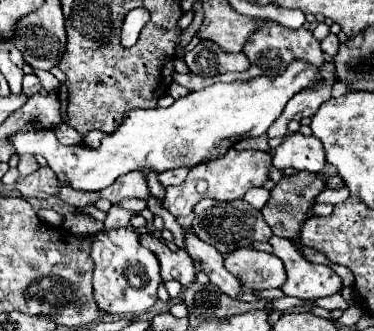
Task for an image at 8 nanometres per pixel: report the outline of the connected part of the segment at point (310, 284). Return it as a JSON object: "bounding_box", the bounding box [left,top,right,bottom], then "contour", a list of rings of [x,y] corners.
{"bounding_box":[269,237,341,299],"contour":[[[271,237],[269,239],[273,253],[285,263],[287,281],[283,283],[281,291],[289,297],[299,299],[321,299],[327,295],[335,295],[341,291],[341,279],[329,265],[315,265],[309,263],[289,239]]]}

